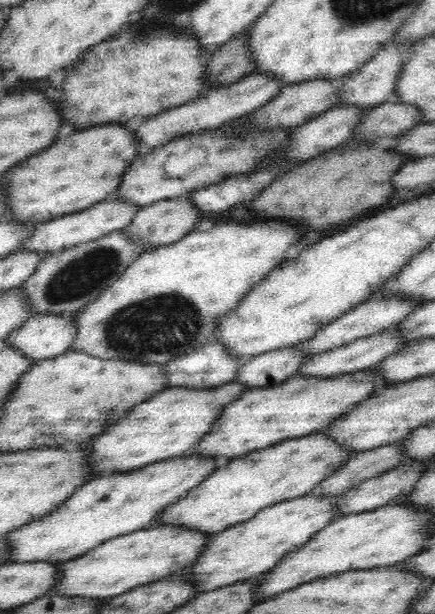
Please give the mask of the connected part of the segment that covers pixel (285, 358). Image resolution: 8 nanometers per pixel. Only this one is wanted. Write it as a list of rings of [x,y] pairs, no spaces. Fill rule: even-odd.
[[[297,346],[258,354],[256,357],[250,358],[249,362],[246,362],[239,368],[239,372],[235,374],[234,380],[250,389],[269,388],[273,385],[281,384],[284,380],[297,375],[297,370],[299,370],[310,357],[309,355],[305,355]]]

